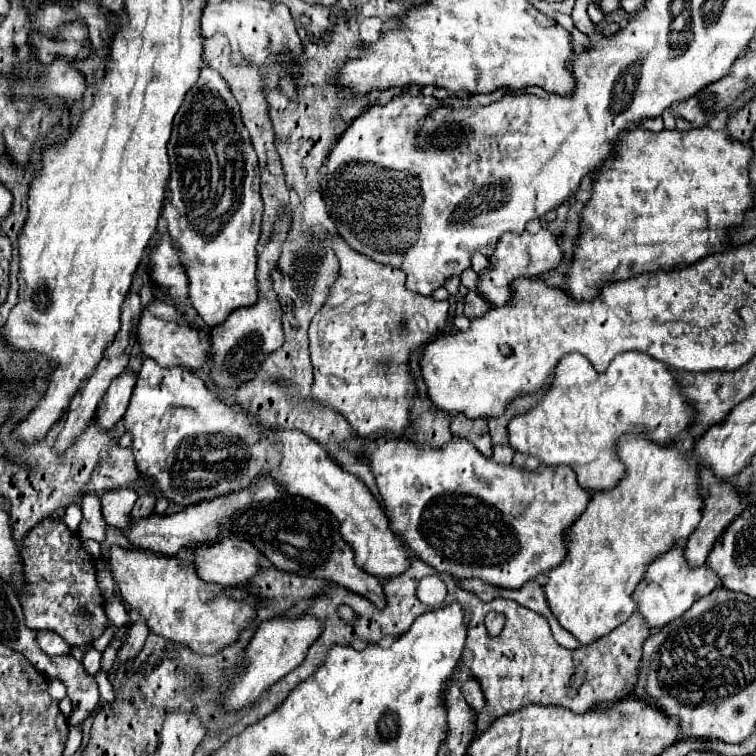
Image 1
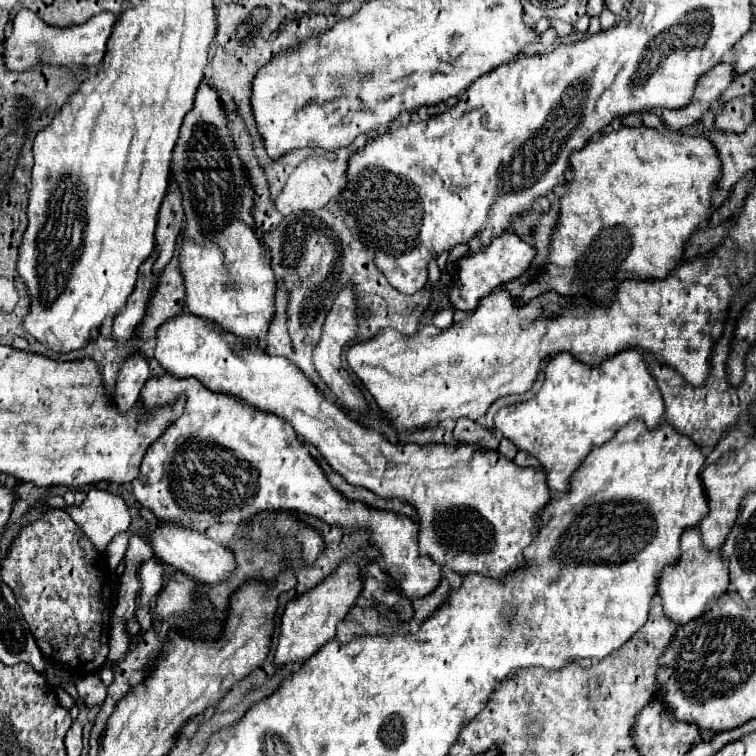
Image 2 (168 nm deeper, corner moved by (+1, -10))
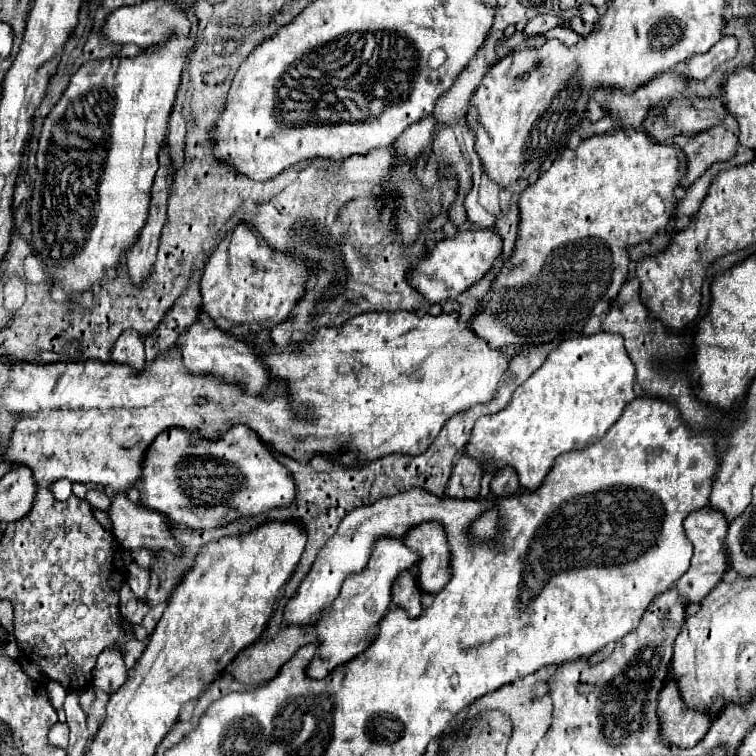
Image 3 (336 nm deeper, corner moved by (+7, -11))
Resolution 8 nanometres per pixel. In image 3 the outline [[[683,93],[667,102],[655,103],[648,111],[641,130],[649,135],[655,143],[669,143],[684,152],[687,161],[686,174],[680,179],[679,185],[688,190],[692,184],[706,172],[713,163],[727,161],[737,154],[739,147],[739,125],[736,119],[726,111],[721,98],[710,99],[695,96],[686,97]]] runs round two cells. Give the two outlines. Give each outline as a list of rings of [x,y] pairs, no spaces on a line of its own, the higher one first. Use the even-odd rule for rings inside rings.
[[[683,93],[677,97],[673,97],[667,102],[655,103],[648,111],[642,123],[641,130],[649,135],[655,143],[669,143],[676,135],[693,136],[708,131],[712,126],[723,123],[728,111],[724,107],[721,98],[710,99],[707,97],[695,96],[686,97],[688,94]]]
[[[728,114],[723,123],[712,126],[698,135],[676,135],[671,142],[684,152],[687,161],[686,174],[679,185],[688,190],[713,163],[727,161],[737,154],[739,125]]]

